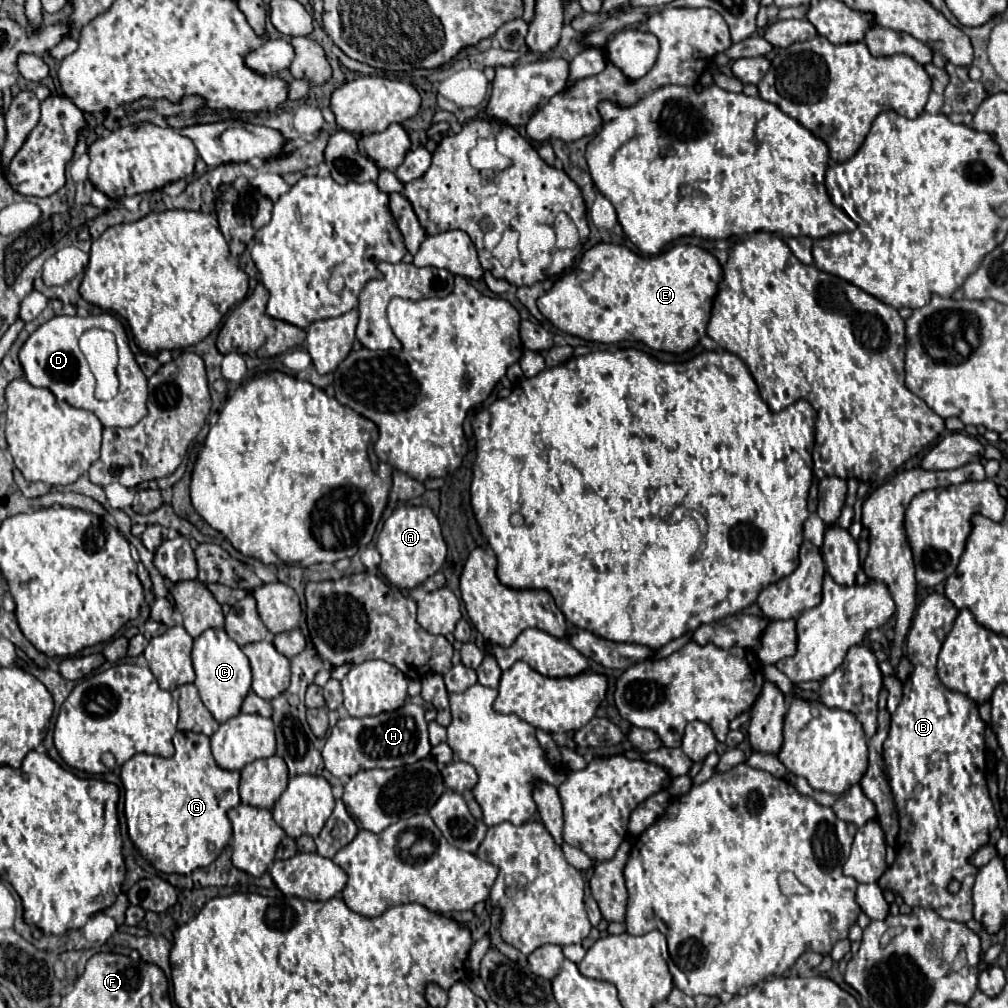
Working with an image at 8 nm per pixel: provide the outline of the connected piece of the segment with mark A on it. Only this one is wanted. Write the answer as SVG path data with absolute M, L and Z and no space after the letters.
M401 505L391 513L391 517L383 523L375 547L381 553L379 571L399 589L419 587L427 577L435 575L443 567L447 555L437 515L429 507L415 505Z

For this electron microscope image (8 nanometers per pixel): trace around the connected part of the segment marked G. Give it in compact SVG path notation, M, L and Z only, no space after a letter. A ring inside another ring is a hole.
M179 731L175 735L175 755L169 759L145 753L133 755L121 767L121 783L125 789L125 819L129 837L157 871L187 875L197 867L207 867L231 839L231 821L227 819L227 811L241 803L237 791L239 771L225 771L215 763L207 735Z

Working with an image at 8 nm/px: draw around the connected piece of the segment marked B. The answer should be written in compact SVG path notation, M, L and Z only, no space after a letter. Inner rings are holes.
M931 593L917 607L911 629L907 633L907 657L913 665L913 673L903 685L903 699L897 711L891 715L889 737L883 743L883 763L887 781L895 799L895 807L899 813L899 851L891 869L883 873L879 879L881 889L891 889L893 893L901 893L903 901L909 907L931 907L943 919L967 923L973 919L973 903L971 889L977 869L969 863L969 857L989 841L989 833L997 829L997 817L993 811L993 803L985 783L985 721L979 715L977 703L971 701L963 693L955 693L947 689L937 677L935 657L941 651L941 643L951 631L953 619L957 617L957 609L945 595ZM951 879L963 883L957 895L947 891Z

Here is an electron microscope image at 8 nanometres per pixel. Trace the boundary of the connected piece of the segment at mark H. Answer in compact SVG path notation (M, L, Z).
M407 701L403 707L389 713L379 713L375 717L339 719L323 747L325 769L335 777L345 779L361 769L393 769L425 759L431 751L431 743L427 735L427 721L423 715L425 707Z

